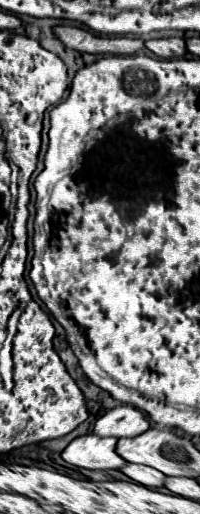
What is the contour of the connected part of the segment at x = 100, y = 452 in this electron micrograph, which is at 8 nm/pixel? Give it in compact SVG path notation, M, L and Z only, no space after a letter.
M86 434L72 440L62 452L62 458L78 468L120 470L126 460L116 454L116 442L116 438L100 438L94 434Z

